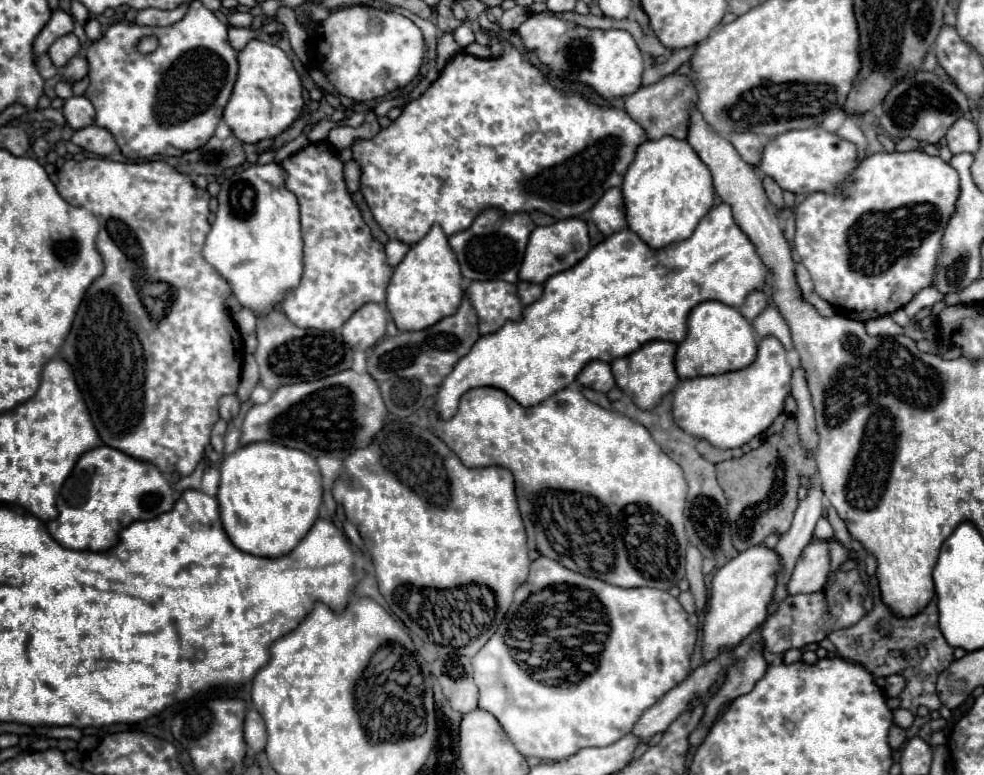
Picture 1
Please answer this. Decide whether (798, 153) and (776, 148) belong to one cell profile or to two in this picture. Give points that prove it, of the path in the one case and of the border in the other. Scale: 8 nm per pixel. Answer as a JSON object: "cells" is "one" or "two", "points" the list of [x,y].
{"cells":"one","points":[[788,154]]}

